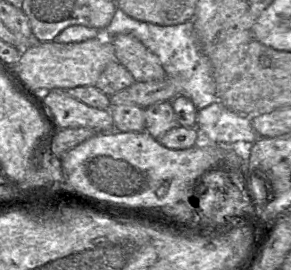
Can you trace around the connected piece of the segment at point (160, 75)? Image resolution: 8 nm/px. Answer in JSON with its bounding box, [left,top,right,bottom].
[111,33,167,82]

